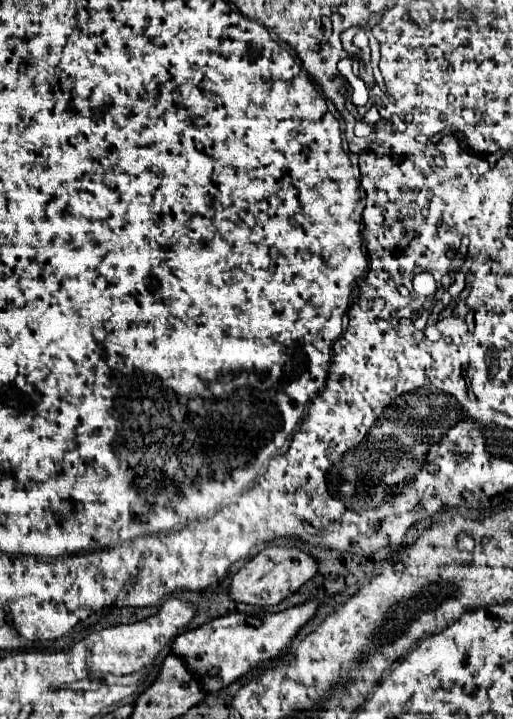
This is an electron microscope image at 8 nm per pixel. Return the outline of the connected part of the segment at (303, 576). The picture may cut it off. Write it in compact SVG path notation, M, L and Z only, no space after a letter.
M270 546L254 556L232 580L230 594L236 602L272 606L282 602L288 594L296 592L304 582L308 582L318 570L318 562L312 554L294 546Z

